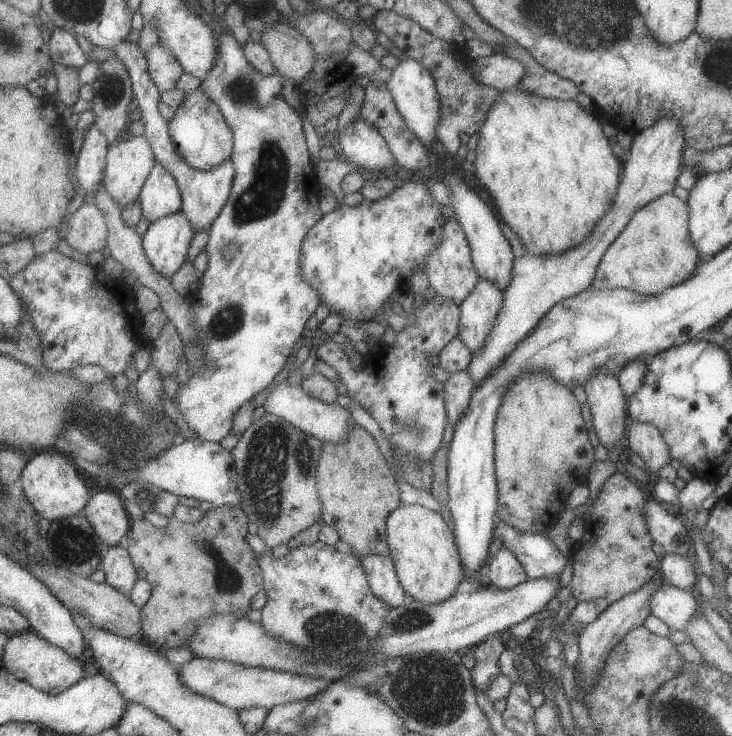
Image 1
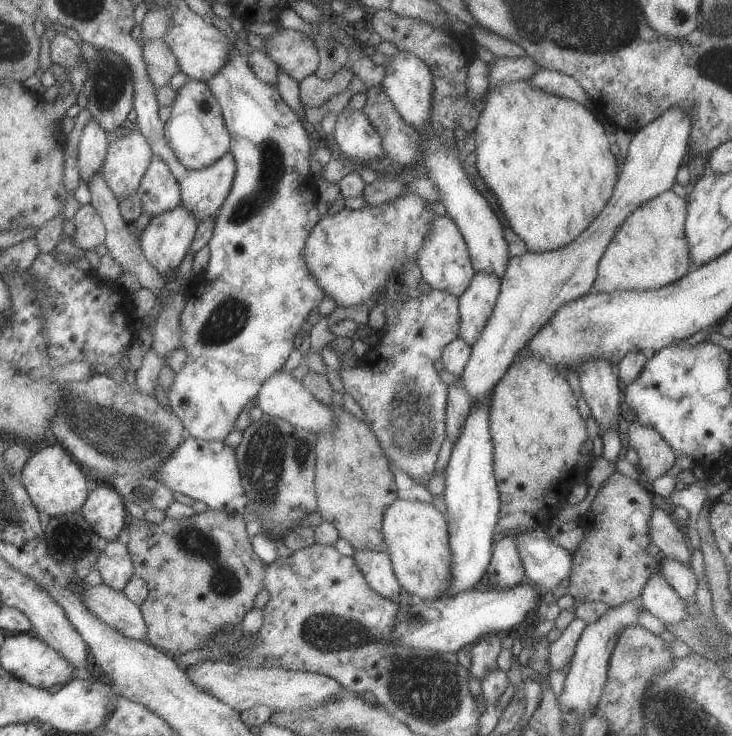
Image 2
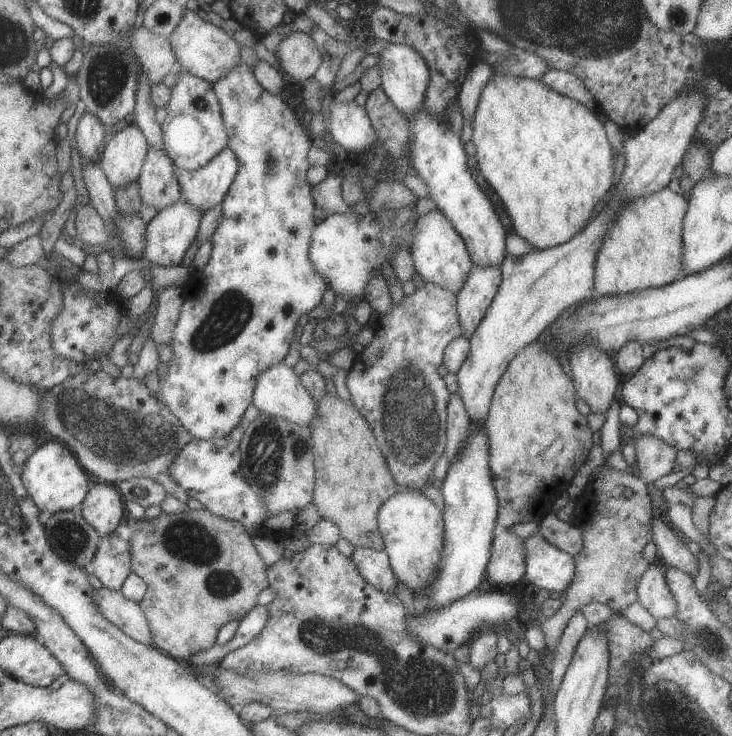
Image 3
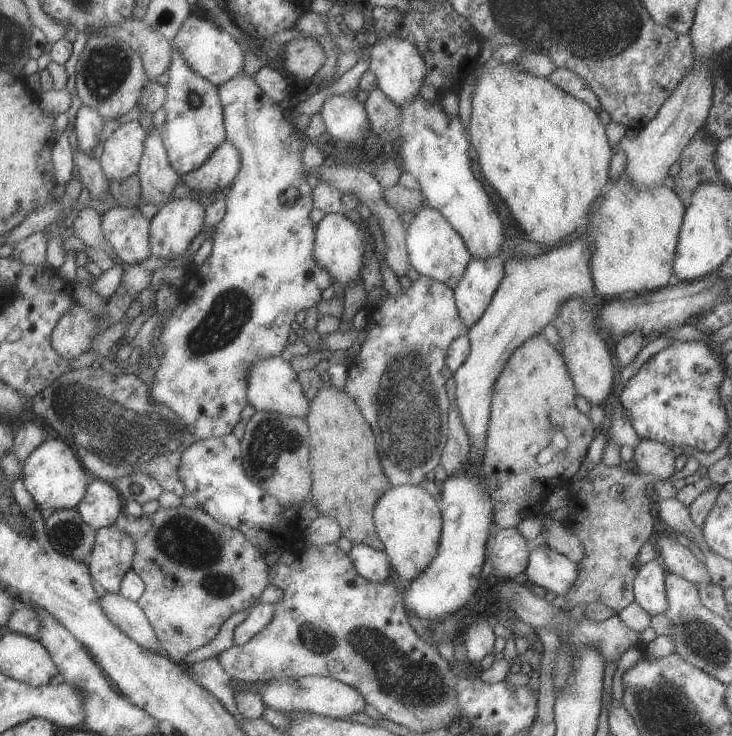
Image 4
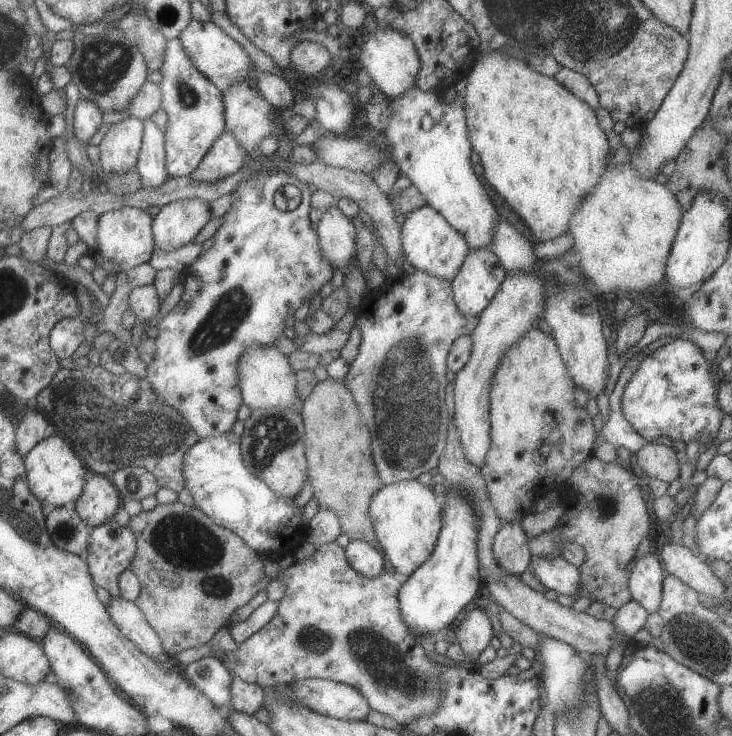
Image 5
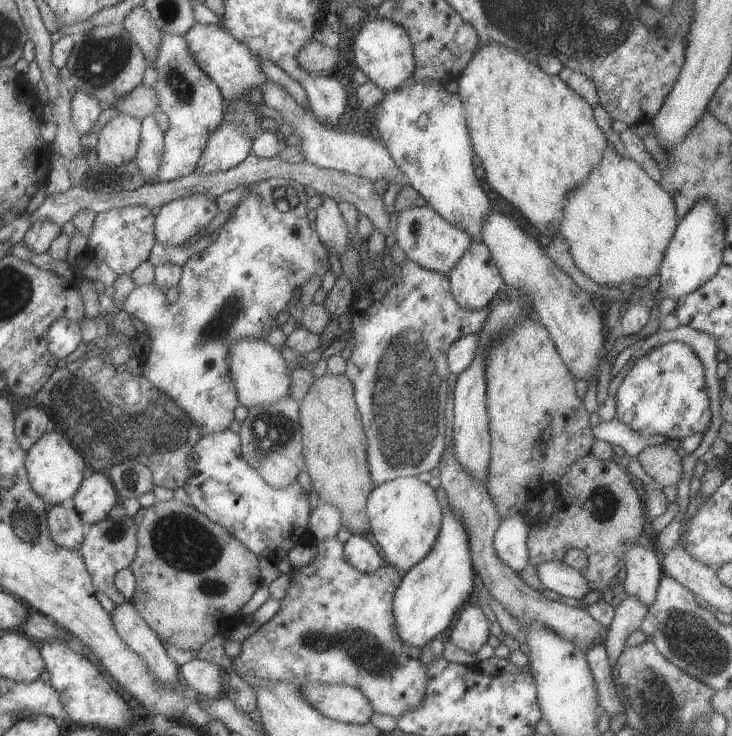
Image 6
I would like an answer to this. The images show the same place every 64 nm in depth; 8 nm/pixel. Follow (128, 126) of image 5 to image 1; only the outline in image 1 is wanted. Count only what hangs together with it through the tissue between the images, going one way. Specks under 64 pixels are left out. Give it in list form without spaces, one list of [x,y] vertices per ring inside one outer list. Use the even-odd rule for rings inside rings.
[[[131,136],[131,138],[119,138],[117,144],[111,144],[107,150],[107,166],[103,170],[103,188],[107,190],[107,194],[113,198],[113,202],[117,204],[117,208],[125,208],[127,204],[139,200],[139,192],[141,186],[147,178],[147,174],[153,168],[153,152],[149,148],[149,142],[143,136]]]

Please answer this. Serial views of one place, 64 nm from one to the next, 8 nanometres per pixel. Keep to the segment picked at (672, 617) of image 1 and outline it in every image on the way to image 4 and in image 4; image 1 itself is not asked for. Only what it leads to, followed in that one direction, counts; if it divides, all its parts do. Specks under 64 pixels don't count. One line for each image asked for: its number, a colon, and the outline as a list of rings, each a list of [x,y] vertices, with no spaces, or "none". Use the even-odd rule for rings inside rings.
2: [[[651,574],[645,586],[639,592],[639,600],[645,612],[659,618],[663,624],[677,624],[685,620],[685,602],[677,596],[673,588],[665,582],[665,578],[659,578],[657,574]]]
3: [[[653,562],[637,580],[637,604],[641,604],[655,620],[675,616],[675,600],[665,582],[665,568]]]
4: [[[651,560],[637,568],[637,574],[633,578],[633,598],[649,616],[665,614],[665,576],[667,572],[663,572],[657,560]]]

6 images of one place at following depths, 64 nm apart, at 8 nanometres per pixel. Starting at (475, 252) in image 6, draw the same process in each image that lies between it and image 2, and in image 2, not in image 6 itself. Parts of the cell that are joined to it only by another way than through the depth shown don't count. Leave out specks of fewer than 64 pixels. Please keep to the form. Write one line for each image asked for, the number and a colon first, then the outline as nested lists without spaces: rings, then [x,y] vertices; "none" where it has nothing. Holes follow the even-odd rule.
2: [[[475,272],[465,292],[457,298],[459,302],[459,338],[465,344],[473,344],[473,340],[481,334],[485,320],[491,316],[493,304],[497,300],[501,288],[501,280],[489,272]]]
3: [[[471,266],[457,296],[457,314],[463,338],[469,340],[483,314],[489,310],[501,284],[501,266]]]
4: [[[501,256],[469,258],[461,278],[453,286],[455,308],[467,328],[481,318],[497,286],[501,284],[505,274],[503,264],[505,260]]]
5: [[[489,248],[469,250],[451,280],[457,310],[465,316],[481,314],[499,292],[505,278],[507,274]]]

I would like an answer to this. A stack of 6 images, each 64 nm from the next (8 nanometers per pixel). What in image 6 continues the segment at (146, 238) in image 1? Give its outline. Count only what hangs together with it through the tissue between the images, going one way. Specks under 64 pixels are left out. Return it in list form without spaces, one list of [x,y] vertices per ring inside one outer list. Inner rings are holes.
[[[191,194],[163,204],[155,216],[155,242],[169,246],[181,246],[193,234],[201,232],[215,216],[217,204],[211,196]]]

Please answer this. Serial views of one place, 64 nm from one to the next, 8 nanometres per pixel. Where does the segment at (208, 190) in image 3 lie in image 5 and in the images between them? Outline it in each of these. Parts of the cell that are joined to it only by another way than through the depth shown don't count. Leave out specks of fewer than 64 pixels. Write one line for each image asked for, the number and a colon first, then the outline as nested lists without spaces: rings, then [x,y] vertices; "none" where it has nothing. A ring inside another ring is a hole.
4: [[[225,138],[197,170],[185,174],[181,180],[189,190],[199,194],[197,202],[207,206],[209,202],[213,202],[211,194],[217,194],[225,188],[231,188],[239,168],[241,168],[239,152]]]
5: [[[221,132],[217,140],[213,140],[211,148],[201,158],[197,170],[193,170],[193,178],[199,182],[215,182],[223,176],[237,172],[245,164],[245,148],[229,134]]]

